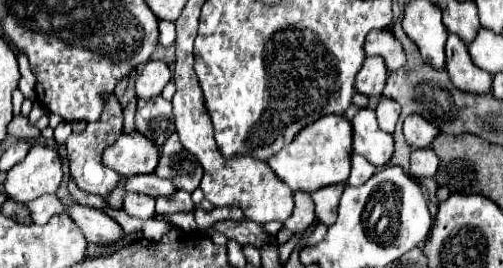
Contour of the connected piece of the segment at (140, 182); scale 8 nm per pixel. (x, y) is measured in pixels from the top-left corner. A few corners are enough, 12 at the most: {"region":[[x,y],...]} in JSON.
{"region":[[157,174],[127,178],[127,192],[171,198],[177,188]]}

